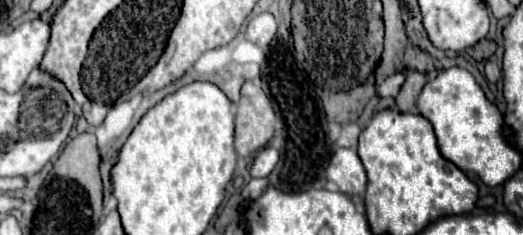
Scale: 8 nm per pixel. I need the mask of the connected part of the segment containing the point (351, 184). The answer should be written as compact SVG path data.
M337 149L327 167L327 179L333 181L345 195L365 193L367 177L355 149Z

